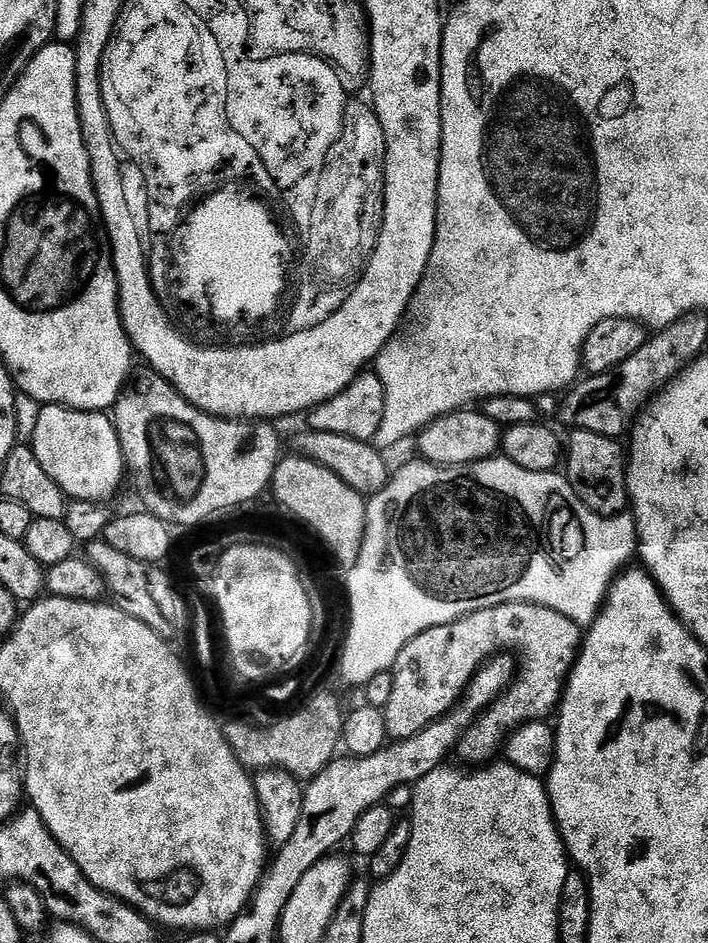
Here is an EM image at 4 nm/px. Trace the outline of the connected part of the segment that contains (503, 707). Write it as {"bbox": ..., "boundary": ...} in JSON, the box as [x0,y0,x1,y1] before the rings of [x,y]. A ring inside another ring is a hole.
{"bbox":[382,604,581,766],"boundary":[[[503,604],[478,610],[446,626],[434,626],[415,636],[404,647],[402,654],[398,654],[395,664],[390,669],[394,678],[394,690],[390,694],[390,702],[386,702],[382,709],[389,737],[393,741],[405,740],[421,732],[428,724],[433,724],[438,717],[444,716],[456,705],[473,675],[488,657],[511,650],[518,654],[518,678],[513,680],[512,687],[499,700],[493,702],[491,708],[475,725],[468,729],[458,745],[459,755],[464,755],[473,763],[471,765],[482,766],[495,757],[492,756],[495,752],[497,755],[503,749],[512,729],[519,724],[529,724],[531,720],[544,720],[557,711],[560,697],[564,695],[564,685],[568,682],[568,675],[580,654],[581,643],[581,625],[570,622],[570,618],[558,614],[558,610],[550,610],[537,604]]]}

